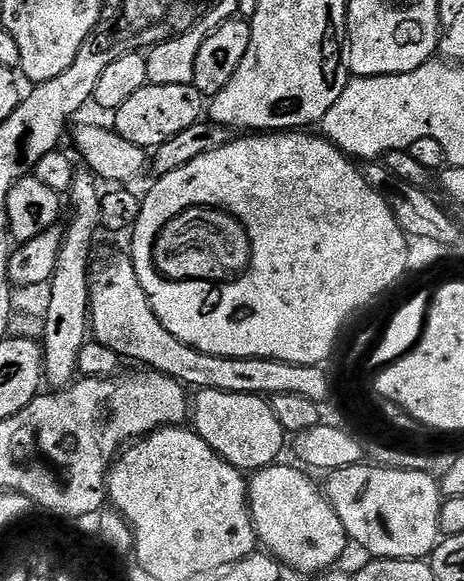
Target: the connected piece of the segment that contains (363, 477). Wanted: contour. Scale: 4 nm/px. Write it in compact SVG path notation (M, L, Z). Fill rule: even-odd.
M363 462L336 470L324 484L326 499L344 522L347 537L380 560L426 560L440 543L442 489L433 475Z

